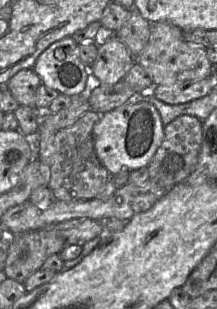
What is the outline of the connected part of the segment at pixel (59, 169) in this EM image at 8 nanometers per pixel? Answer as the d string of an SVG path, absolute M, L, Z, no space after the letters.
M92 110L87 111L73 125L57 131L48 139L40 139L37 132L38 159L50 167L49 189L56 200L81 201L89 200L99 196L99 193L110 180L111 174L98 160L94 149L93 129L101 115Z

